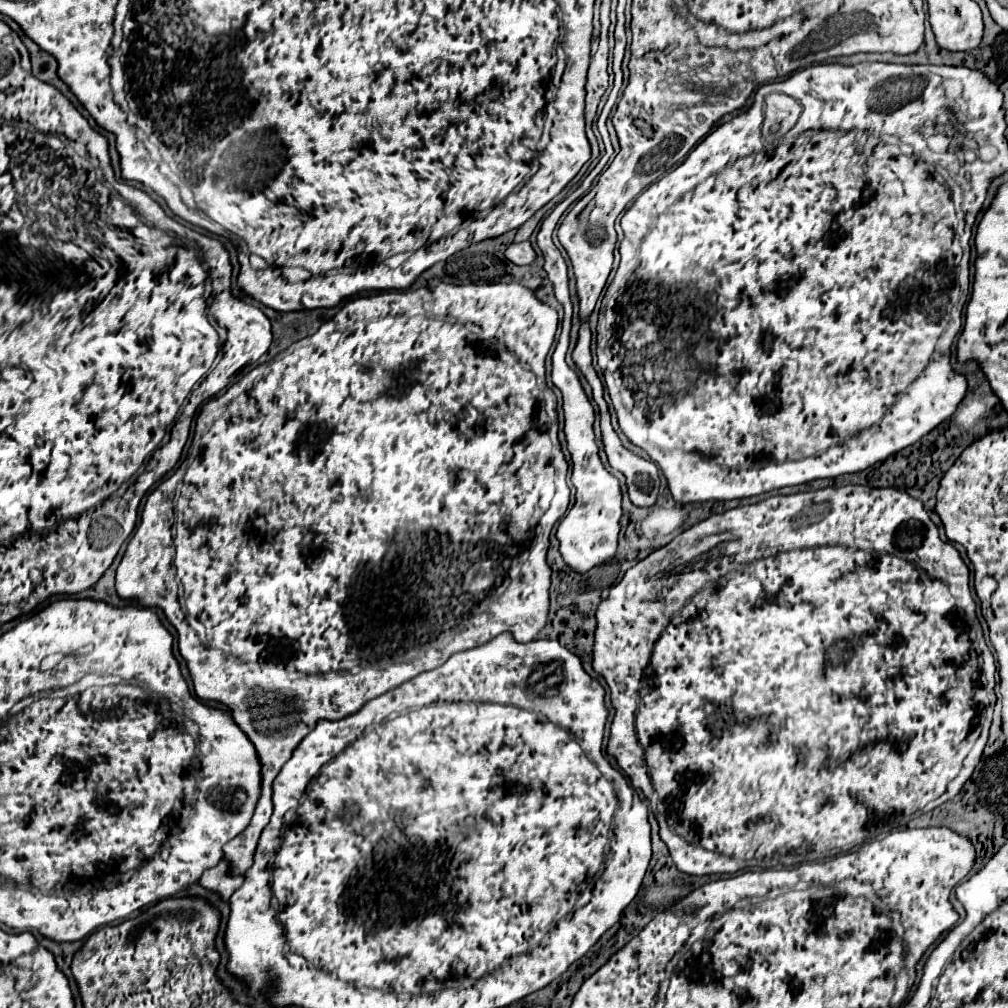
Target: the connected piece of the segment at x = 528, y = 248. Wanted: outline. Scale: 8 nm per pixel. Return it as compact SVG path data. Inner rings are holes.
M521 241L521 243L513 243L507 247L505 251L507 259L513 261L515 265L531 265L535 261L535 249L531 245L531 241Z

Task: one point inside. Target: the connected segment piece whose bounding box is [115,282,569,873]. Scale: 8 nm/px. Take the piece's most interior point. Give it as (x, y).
(344, 493)

